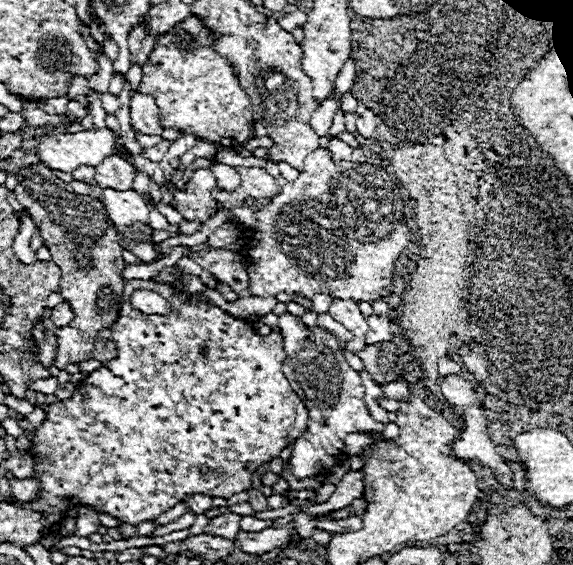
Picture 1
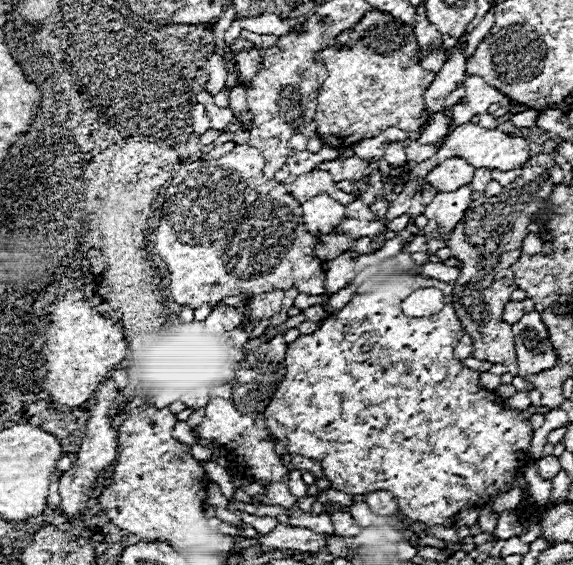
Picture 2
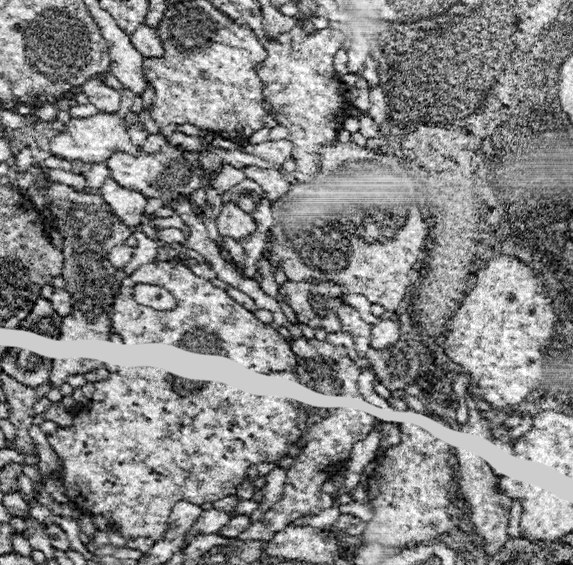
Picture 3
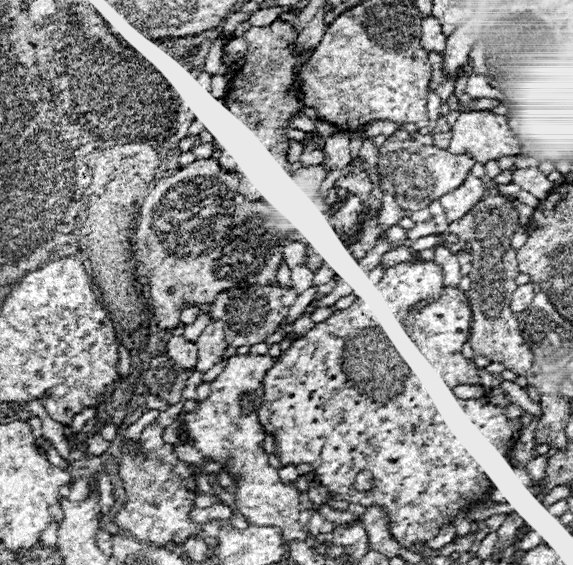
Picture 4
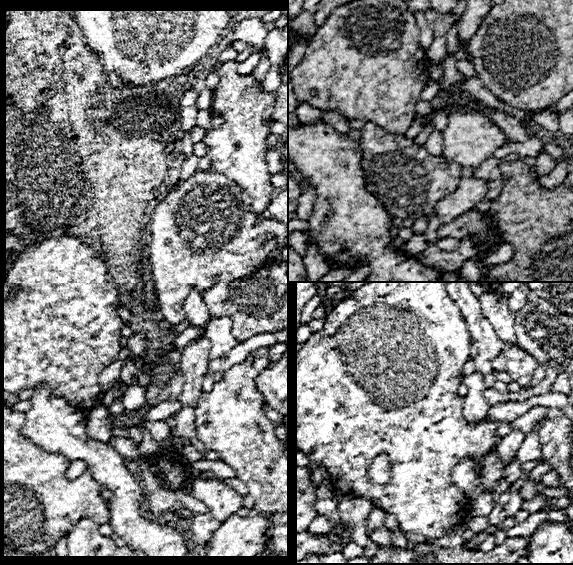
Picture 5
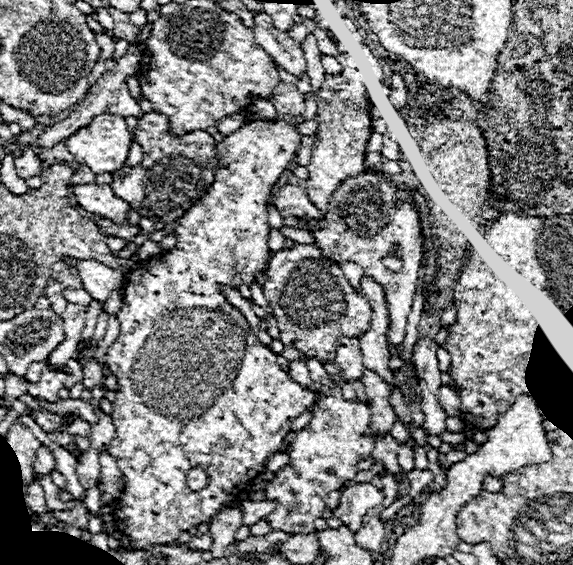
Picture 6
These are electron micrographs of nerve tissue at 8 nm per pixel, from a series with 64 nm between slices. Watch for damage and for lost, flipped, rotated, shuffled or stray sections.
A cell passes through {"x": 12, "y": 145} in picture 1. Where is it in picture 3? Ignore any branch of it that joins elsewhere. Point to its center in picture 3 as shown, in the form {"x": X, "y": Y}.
{"x": 0, "y": 153}

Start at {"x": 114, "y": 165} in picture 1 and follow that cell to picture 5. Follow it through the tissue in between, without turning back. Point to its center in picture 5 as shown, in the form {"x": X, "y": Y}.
{"x": 408, "y": 182}

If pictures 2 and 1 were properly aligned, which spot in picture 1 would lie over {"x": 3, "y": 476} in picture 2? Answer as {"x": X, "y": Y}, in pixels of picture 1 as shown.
{"x": 569, "y": 476}

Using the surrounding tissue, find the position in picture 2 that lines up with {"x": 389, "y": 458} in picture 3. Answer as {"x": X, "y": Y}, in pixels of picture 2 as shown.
{"x": 182, "y": 455}

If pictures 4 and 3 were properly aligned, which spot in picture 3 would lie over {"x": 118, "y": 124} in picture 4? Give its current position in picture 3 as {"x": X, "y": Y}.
{"x": 451, "y": 105}

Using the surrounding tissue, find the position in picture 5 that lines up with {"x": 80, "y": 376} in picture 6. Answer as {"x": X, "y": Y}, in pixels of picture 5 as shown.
{"x": 493, "y": 367}

